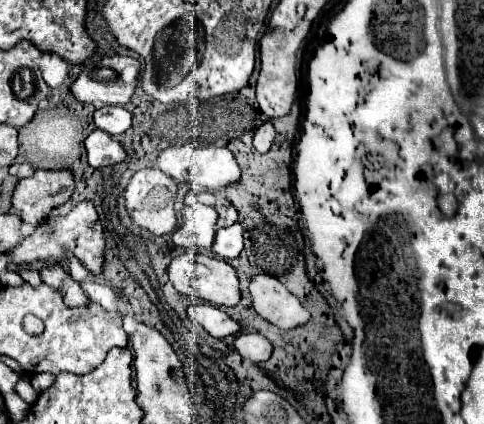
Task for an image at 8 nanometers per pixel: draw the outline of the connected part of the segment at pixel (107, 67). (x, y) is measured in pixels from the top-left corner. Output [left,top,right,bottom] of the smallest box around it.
[71,57,139,105]

